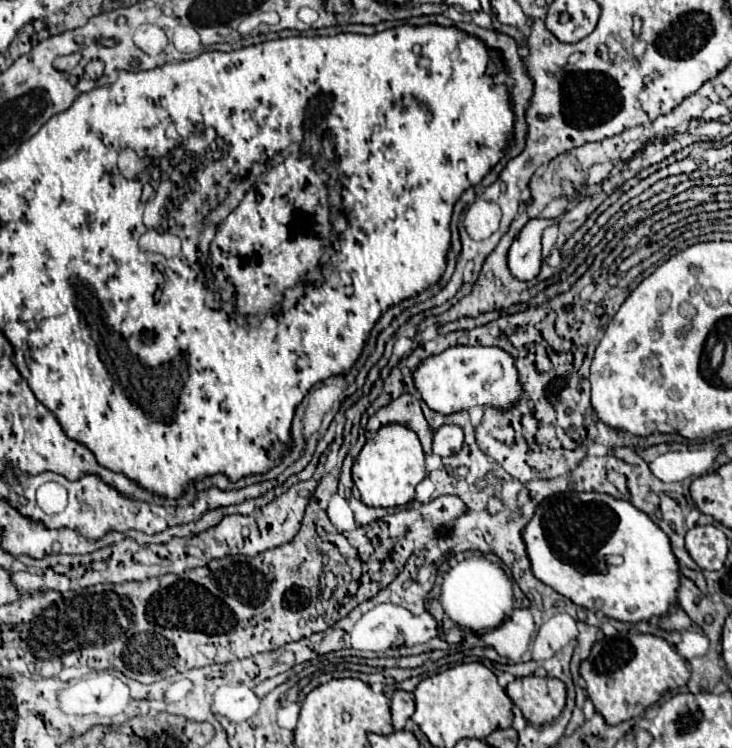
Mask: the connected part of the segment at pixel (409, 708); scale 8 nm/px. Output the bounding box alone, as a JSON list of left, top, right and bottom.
[390,690,414,730]

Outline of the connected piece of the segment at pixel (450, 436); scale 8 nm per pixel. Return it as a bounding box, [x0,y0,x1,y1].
[434,424,464,456]

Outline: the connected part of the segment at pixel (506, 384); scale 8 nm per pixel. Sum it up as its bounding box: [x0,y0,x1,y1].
[414,346,522,414]

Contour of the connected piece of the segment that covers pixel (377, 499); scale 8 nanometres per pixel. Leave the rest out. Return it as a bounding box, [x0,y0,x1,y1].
[352,422,424,506]

